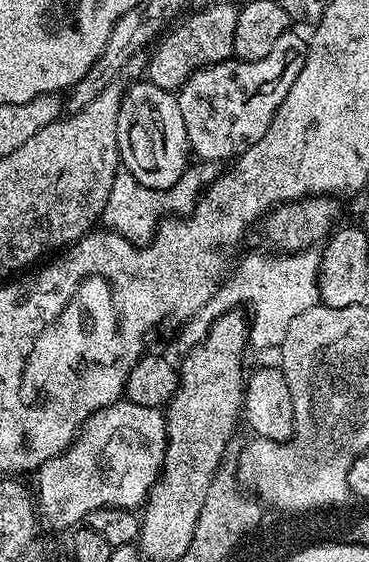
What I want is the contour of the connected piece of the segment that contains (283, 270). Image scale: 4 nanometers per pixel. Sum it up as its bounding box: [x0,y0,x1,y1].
[196,247,321,350]

